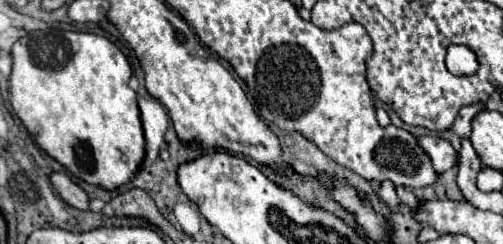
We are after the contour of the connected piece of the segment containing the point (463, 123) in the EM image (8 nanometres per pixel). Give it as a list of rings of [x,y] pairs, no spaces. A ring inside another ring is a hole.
[[[473,103],[473,105],[467,105],[463,107],[459,113],[457,113],[457,119],[453,123],[453,133],[459,135],[461,139],[467,139],[471,135],[471,119],[483,109],[483,103]]]

